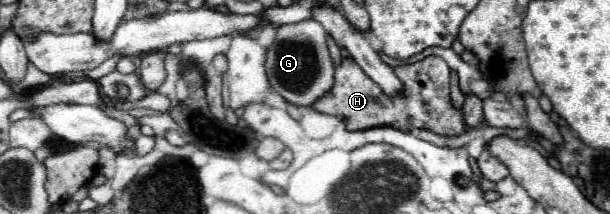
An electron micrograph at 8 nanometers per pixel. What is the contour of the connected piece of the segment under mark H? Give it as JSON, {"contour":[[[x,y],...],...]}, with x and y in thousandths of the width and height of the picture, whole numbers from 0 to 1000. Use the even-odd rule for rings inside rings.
{"contour":[[[705,257],[692,285],[646,313],[646,341],[659,379],[659,444],[639,463],[626,416],[580,294],[580,276],[567,266],[548,332],[544,416],[528,444],[511,509],[521,528],[554,537],[564,556],[570,612],[597,612],[607,593],[652,593],[656,612],[672,603],[702,603],[718,631],[757,631],[767,612],[757,509],[741,491],[738,463],[738,313],[725,266]]]}

